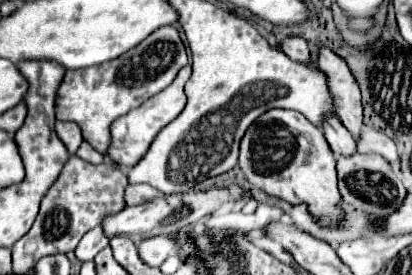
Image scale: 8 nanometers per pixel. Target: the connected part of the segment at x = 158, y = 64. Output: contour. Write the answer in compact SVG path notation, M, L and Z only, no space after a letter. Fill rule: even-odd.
M173 25L159 27L139 47L123 53L111 63L89 67L87 71L67 71L55 97L55 117L59 121L73 121L79 125L83 139L99 153L107 151L109 125L117 117L139 107L143 101L163 91L173 83L179 69L187 65L185 45Z

